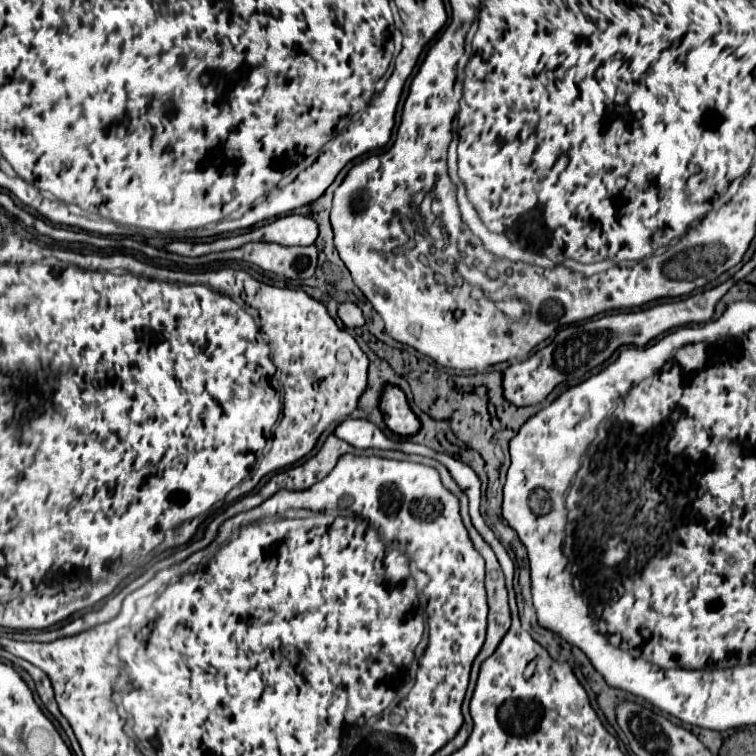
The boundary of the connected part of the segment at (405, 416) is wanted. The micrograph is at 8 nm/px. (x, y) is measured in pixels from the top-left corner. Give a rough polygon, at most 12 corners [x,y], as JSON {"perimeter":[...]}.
{"perimeter":[[386,385],[380,409],[398,435],[414,435],[420,421],[404,391]]}

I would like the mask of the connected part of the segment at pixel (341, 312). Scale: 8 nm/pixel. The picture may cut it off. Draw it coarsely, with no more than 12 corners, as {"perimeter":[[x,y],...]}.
{"perimeter":[[352,301],[338,305],[338,317],[350,329],[362,327],[364,317]]}

